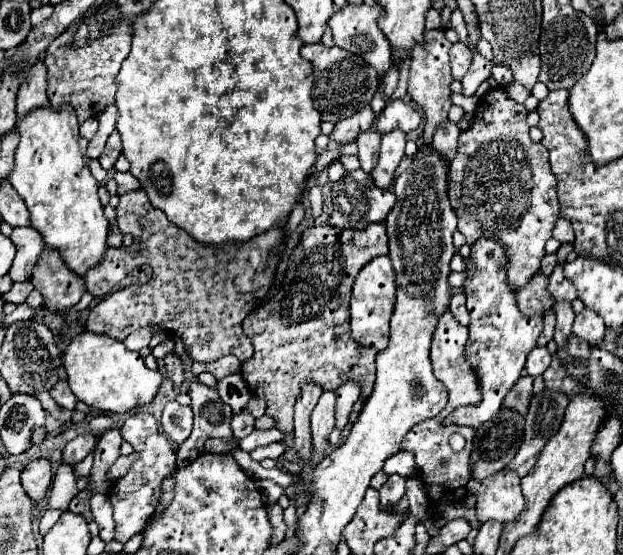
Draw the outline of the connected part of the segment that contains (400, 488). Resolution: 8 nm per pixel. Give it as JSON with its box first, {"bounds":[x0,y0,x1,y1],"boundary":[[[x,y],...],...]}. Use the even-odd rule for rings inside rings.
{"bounds":[379,475,407,509],"boundary":[[[391,475],[387,479],[387,483],[379,489],[379,507],[381,509],[391,509],[401,501],[401,497],[405,495],[405,481],[407,481],[407,477],[399,477],[399,475]]]}

